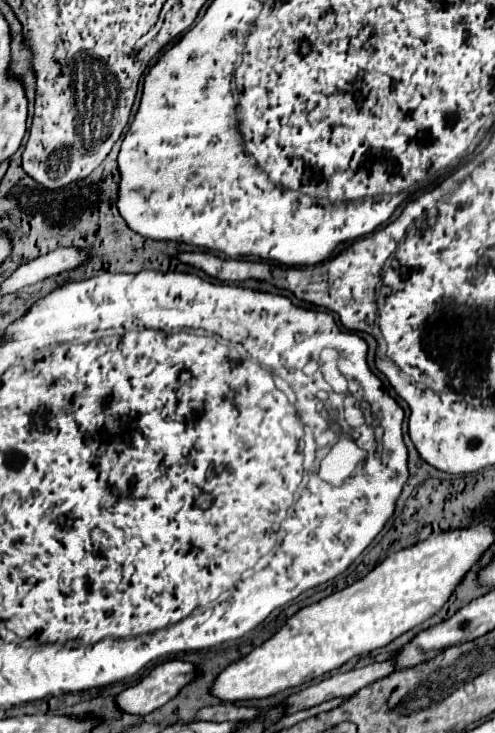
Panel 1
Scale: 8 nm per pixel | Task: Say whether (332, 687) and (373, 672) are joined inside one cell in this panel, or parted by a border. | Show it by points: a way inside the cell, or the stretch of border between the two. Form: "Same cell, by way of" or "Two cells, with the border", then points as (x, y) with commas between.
Same cell, by way of (352, 681)

